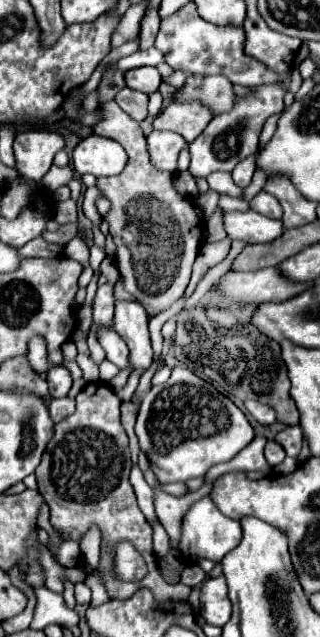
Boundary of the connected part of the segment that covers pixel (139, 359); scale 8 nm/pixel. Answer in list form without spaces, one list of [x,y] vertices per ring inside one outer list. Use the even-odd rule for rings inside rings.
[[[115,301],[115,331],[129,347],[129,369],[121,369],[107,385],[119,393],[135,369],[149,369],[153,363],[153,347],[147,329],[149,315],[131,301]]]

